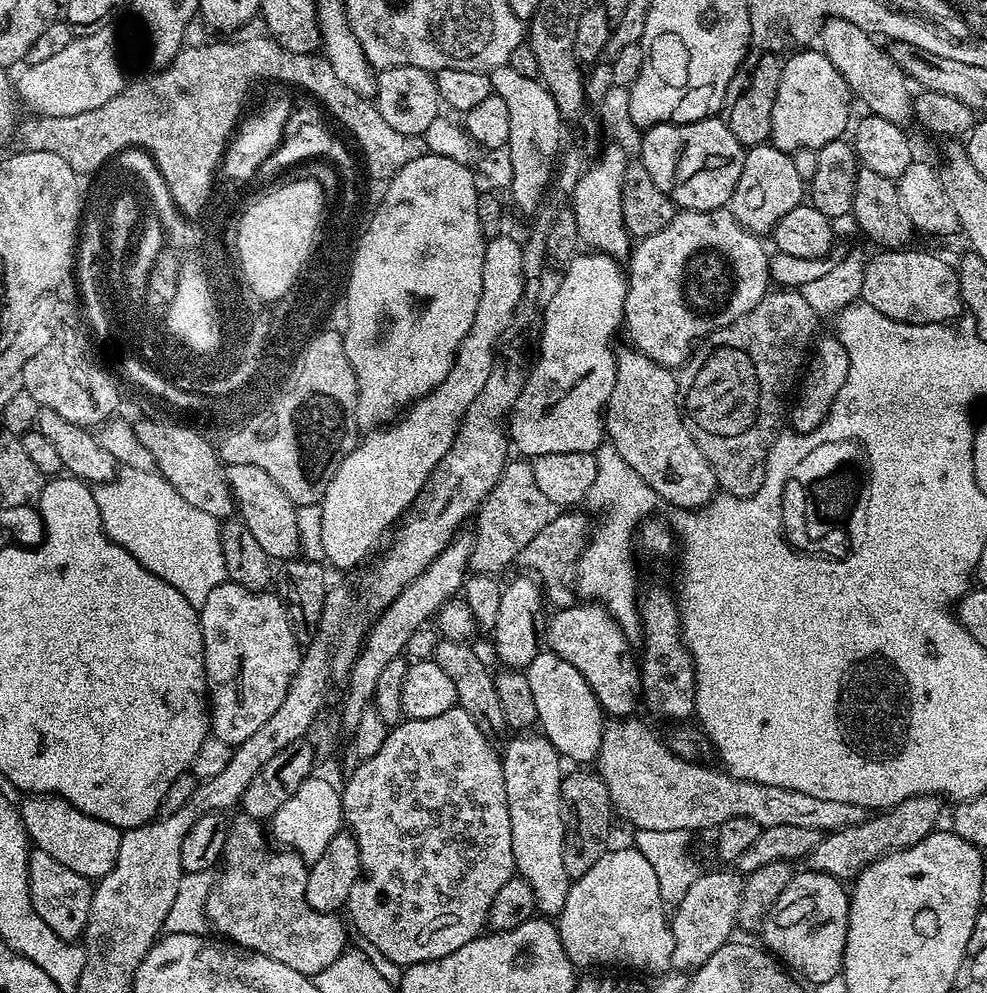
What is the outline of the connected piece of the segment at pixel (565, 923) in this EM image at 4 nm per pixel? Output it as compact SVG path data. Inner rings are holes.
M638 847L636 848L616 848L606 851L602 854L602 858L598 858L598 862L594 862L594 866L590 866L590 870L586 870L584 876L571 881L568 885L568 893L566 894L566 906L562 906L558 917L558 927L560 937L562 938L562 946L564 952L573 962L584 964L617 964L620 968L633 968L636 972L660 972L671 965L672 955L674 954L674 934L670 923L669 913L666 911L666 905L659 890L658 877L654 874L654 869L647 861L645 853Z

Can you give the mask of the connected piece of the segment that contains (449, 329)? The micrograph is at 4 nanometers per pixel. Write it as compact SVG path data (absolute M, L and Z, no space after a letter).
M425 154L422 158L414 158L414 162L406 162L398 174L387 181L384 197L379 197L380 212L369 228L368 236L361 243L361 256L354 264L353 287L349 295L352 309L348 312L349 334L346 336L346 352L350 366L358 382L358 422L361 429L375 430L389 422L395 421L409 406L424 396L430 395L436 387L450 374L452 364L456 361L456 352L466 334L472 329L472 323L478 310L478 298L482 294L482 258L486 237L482 226L478 226L478 198L480 192L476 188L477 177L467 164L459 164L450 158Z

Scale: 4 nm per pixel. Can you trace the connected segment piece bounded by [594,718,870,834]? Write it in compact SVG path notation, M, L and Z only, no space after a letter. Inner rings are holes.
M616 718L605 723L602 734L600 753L594 761L595 771L606 782L606 790L612 799L615 815L629 820L641 833L660 830L686 831L696 834L699 828L715 830L722 822L730 822L730 818L750 818L750 822L758 822L761 828L770 826L806 826L810 830L827 834L840 832L855 824L869 819L869 809L850 802L830 802L826 798L814 798L814 794L802 794L794 790L786 790L778 786L762 784L759 780L739 780L728 775L727 771L715 772L712 768L703 768L700 762L684 760L675 756L668 749L667 743L660 740L637 718Z

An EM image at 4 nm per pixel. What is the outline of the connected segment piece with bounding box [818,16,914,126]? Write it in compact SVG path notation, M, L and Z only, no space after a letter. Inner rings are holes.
M834 16L820 25L819 36L819 51L825 52L830 58L830 62L834 62L838 74L842 74L842 78L846 82L849 93L859 103L861 100L868 107L865 109L871 115L881 116L901 126L907 125L907 120L913 119L914 92L910 87L909 77L905 76L901 68L894 63L888 51L875 44L877 41L869 35L869 32L860 29L852 22L846 22L842 18Z

